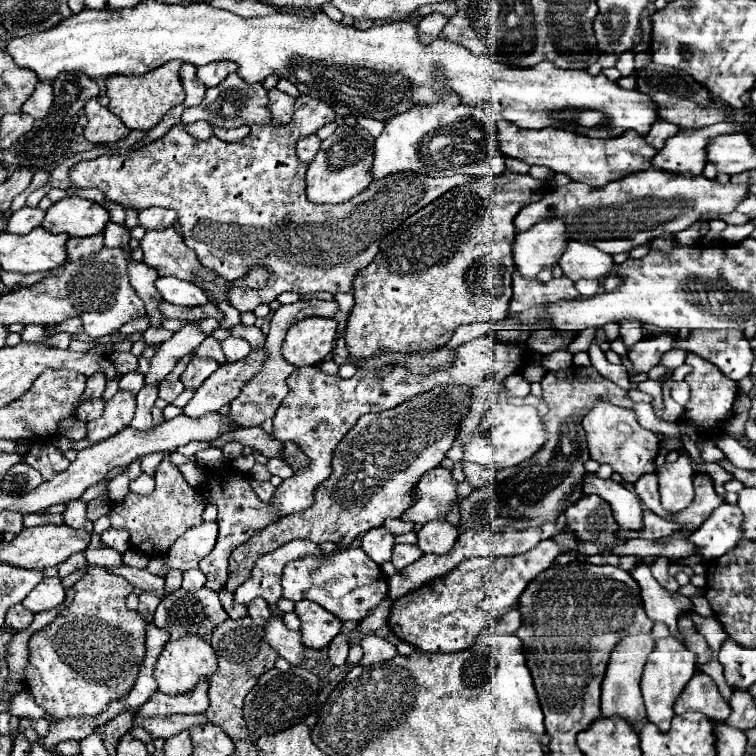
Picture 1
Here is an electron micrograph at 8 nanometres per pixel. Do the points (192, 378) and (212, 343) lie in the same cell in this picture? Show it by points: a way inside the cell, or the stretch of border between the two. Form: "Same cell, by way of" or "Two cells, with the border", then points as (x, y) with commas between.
Two cells, with the border (194, 354), (205, 359), (217, 360), (217, 363), (220, 363), (221, 365)

